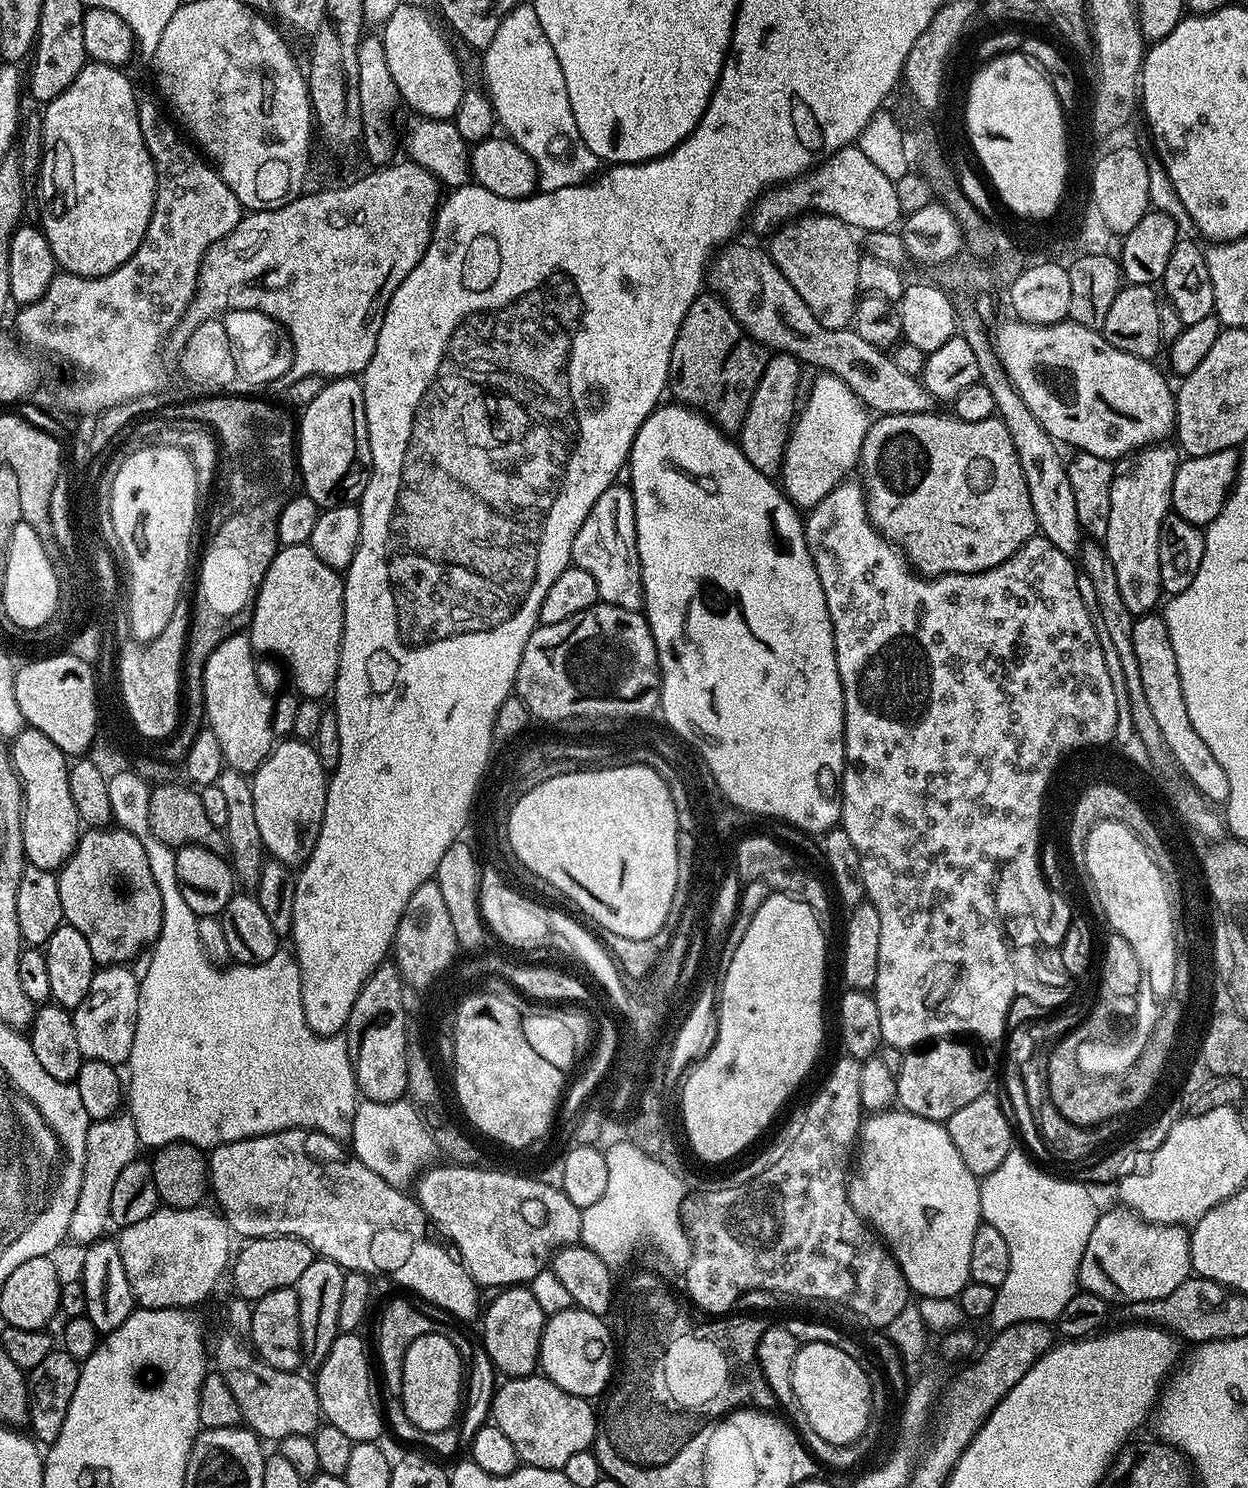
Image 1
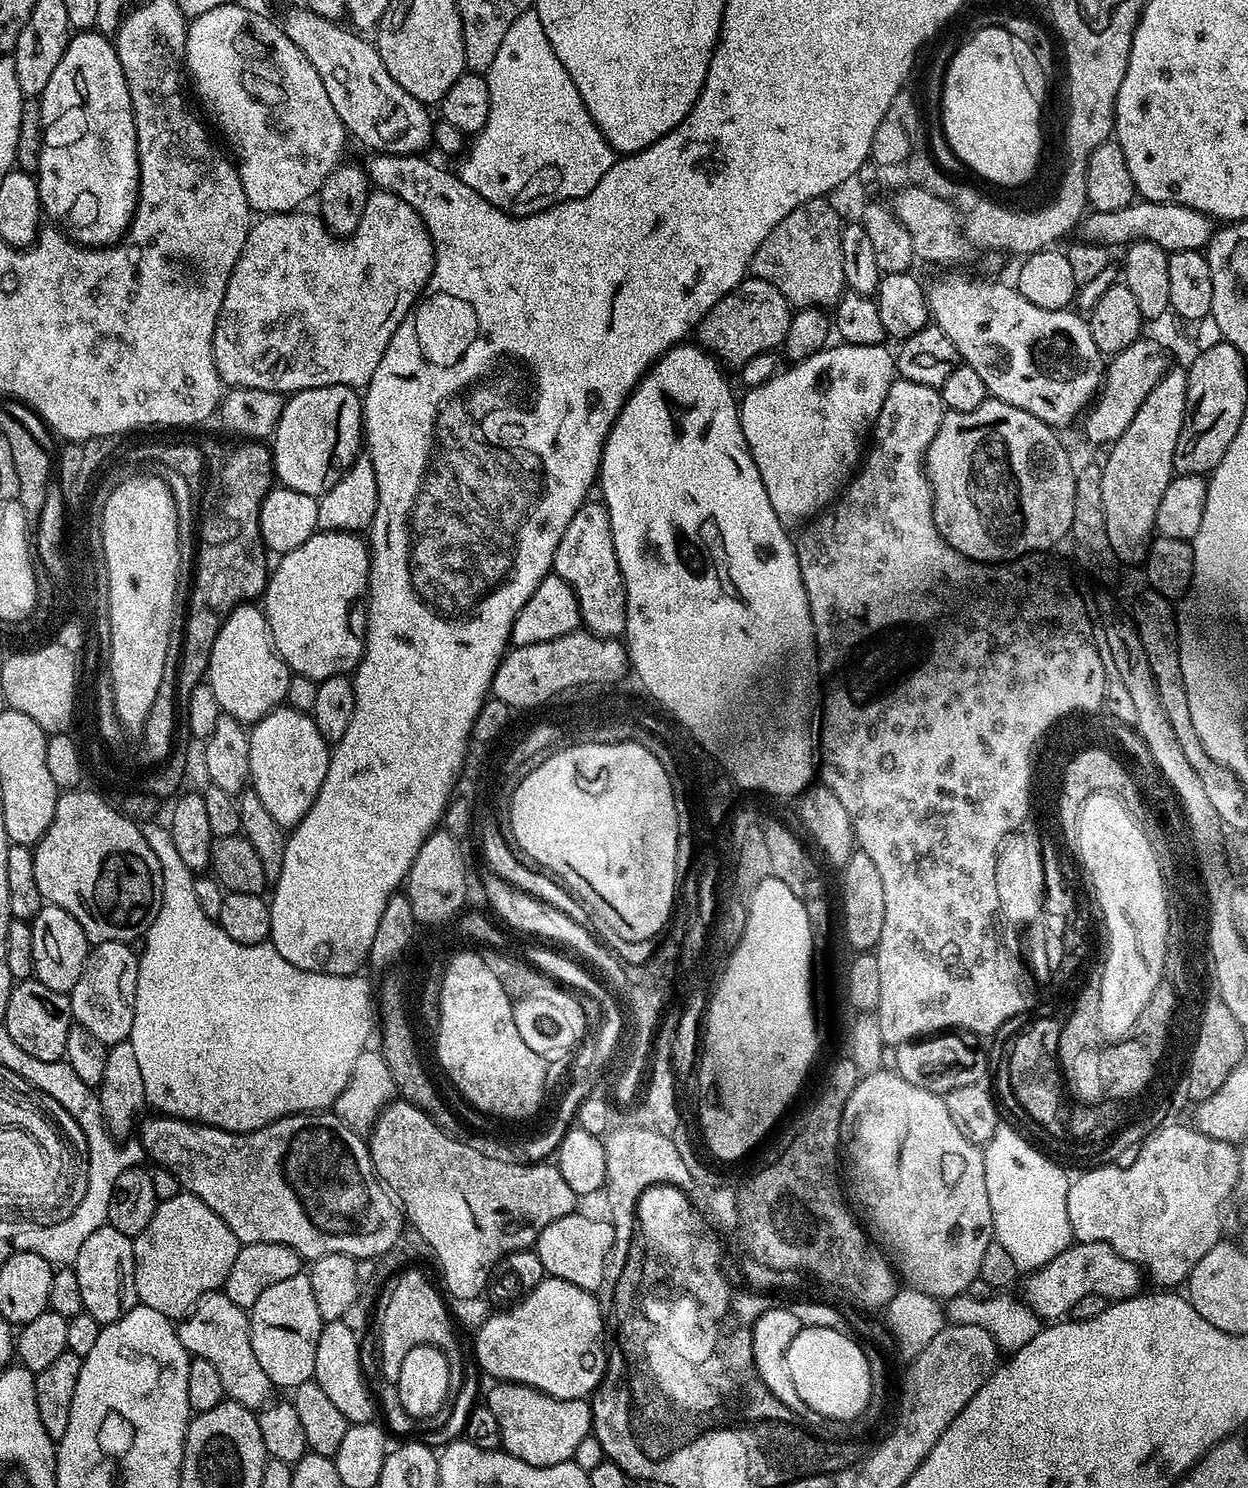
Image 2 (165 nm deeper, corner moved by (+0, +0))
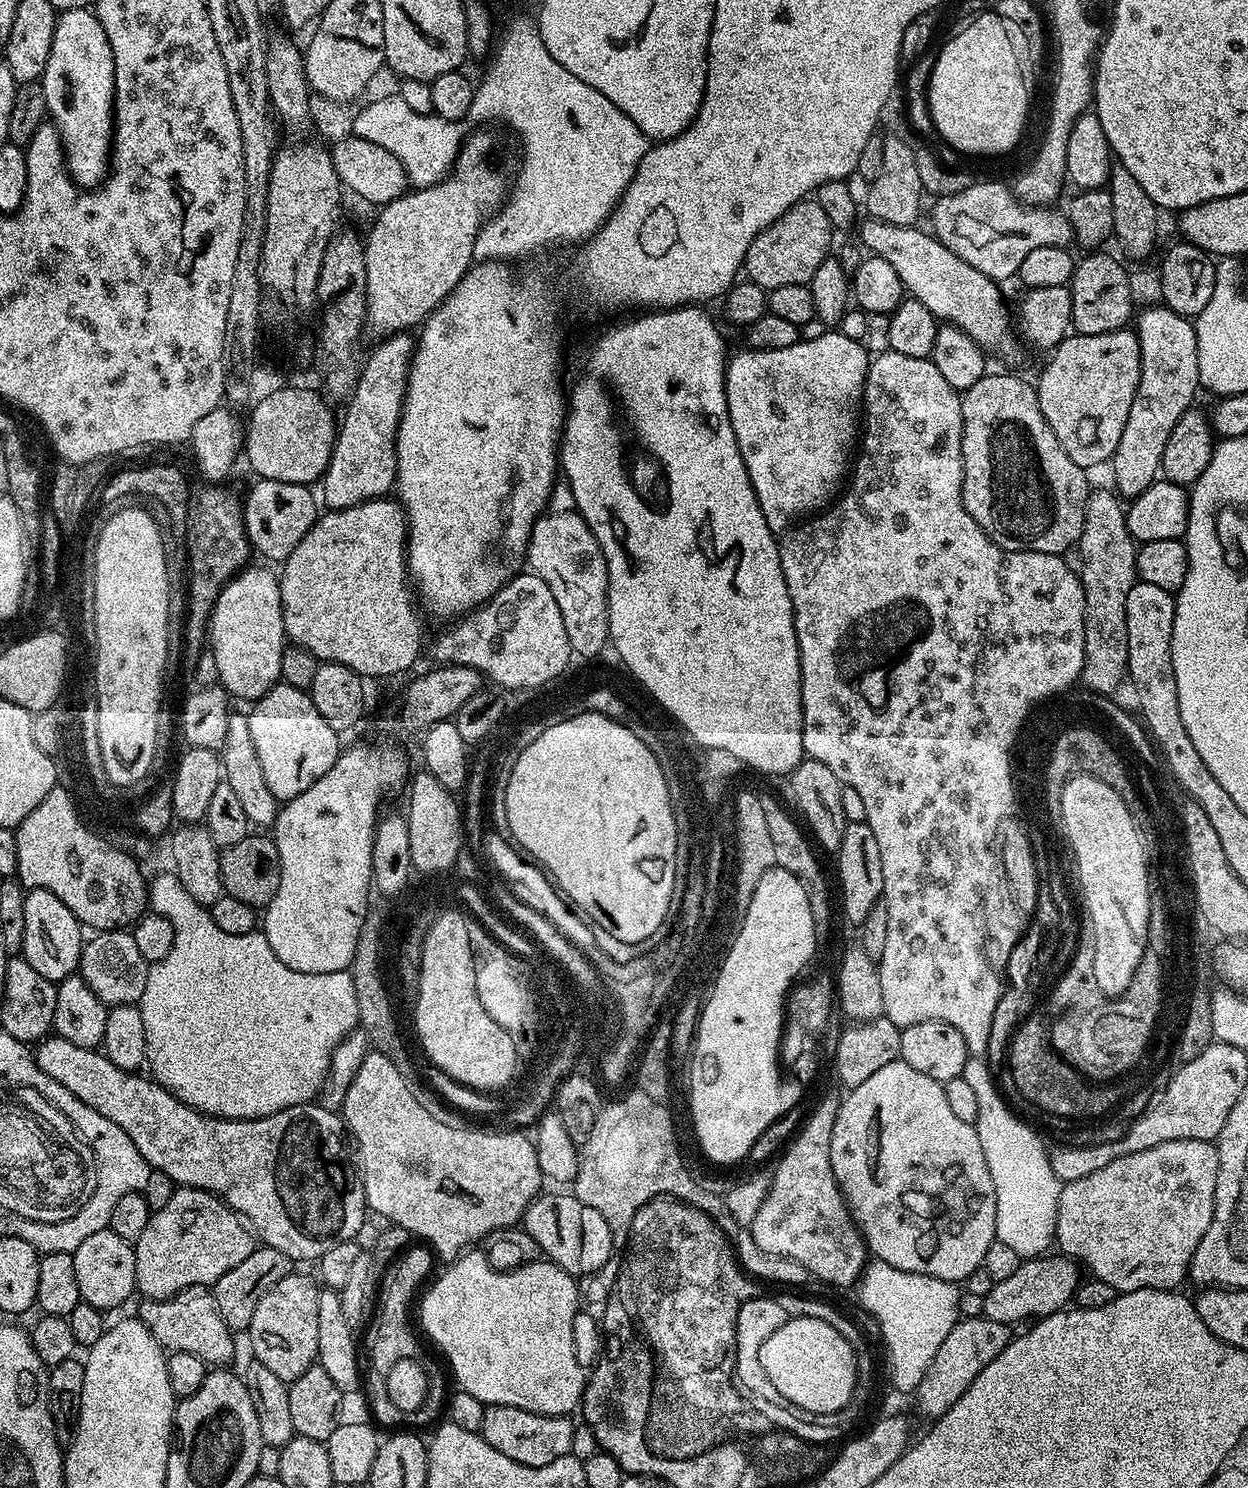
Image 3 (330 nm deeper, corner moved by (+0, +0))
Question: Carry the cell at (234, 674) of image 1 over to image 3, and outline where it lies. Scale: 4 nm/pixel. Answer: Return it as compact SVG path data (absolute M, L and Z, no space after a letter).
M245 567L218 594L210 621L210 650L214 654L214 666L218 666L218 684L225 688L229 697L247 702L263 698L280 680L282 654L286 647L284 615L280 601L280 581L277 573L268 568Z

